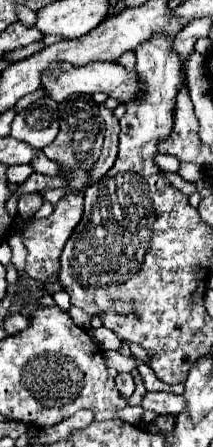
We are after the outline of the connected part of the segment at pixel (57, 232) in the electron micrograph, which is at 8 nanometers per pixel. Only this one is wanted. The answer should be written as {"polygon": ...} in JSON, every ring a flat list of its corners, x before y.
{"polygon":[[63,196,57,204,51,216,47,218,35,218,33,224,23,232,23,244,27,248,27,266,25,274,33,280,39,282,53,282,53,274,59,270,59,256,63,252,63,246,73,232,73,226,81,220,81,210,83,210,83,198,81,196]]}

